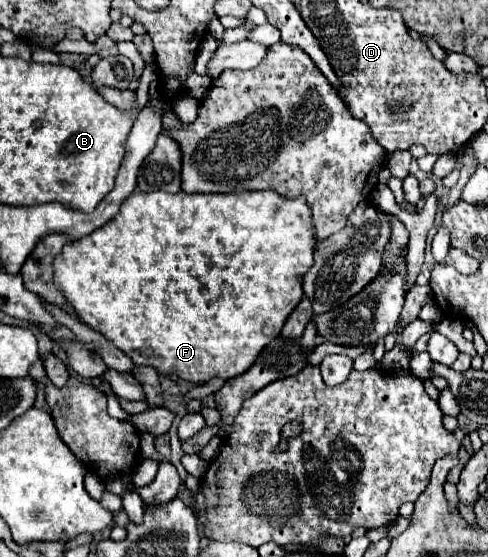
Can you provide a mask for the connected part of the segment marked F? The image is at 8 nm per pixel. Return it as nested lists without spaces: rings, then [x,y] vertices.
[[[134,191],[122,205],[114,219],[104,227],[92,231],[90,235],[70,241],[62,247],[62,253],[54,259],[56,283],[68,295],[68,301],[76,309],[76,315],[94,331],[102,333],[112,341],[120,351],[124,351],[136,365],[150,365],[158,373],[178,375],[184,381],[206,383],[212,377],[232,379],[242,375],[252,367],[260,351],[280,335],[282,325],[288,315],[302,301],[302,277],[312,267],[314,247],[316,247],[316,229],[312,227],[312,211],[306,205],[304,197],[286,199],[276,191],[244,191],[244,193],[166,193],[166,191]]]

